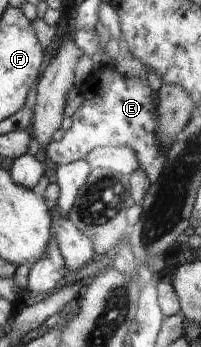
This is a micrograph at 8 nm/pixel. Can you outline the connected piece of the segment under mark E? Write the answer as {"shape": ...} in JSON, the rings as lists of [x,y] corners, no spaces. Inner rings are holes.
{"shape":[[[109,66],[102,67],[98,72],[98,90],[96,94],[86,100],[76,114],[72,116],[72,126],[66,131],[60,142],[51,141],[46,146],[46,158],[51,167],[66,165],[81,159],[86,159],[87,155],[97,147],[127,147],[130,148],[137,157],[139,169],[141,169],[148,178],[150,184],[156,183],[163,174],[164,166],[167,165],[167,154],[161,149],[157,139],[158,112],[156,93],[153,93],[150,82],[140,76],[140,74],[118,74],[110,70]]]}

